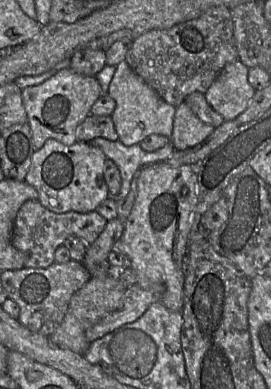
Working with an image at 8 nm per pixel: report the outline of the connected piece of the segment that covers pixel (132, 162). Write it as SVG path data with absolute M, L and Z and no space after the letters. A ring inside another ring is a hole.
M97 137L89 143L99 147L105 156L113 160L119 168L121 189L116 198L127 196L134 175L139 174L143 167L162 162L175 151L170 142L153 152L143 150L139 144L126 146L119 140L111 141L102 137Z

